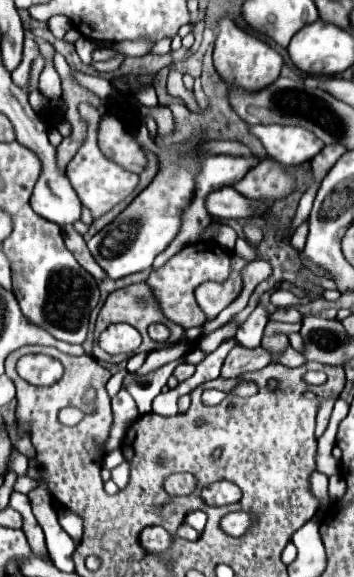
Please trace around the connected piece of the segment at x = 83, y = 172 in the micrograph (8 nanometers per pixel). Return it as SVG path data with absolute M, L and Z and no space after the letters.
M82 102L78 104L78 110L82 114L82 118L88 120L88 136L84 140L84 144L80 146L80 150L76 152L76 156L70 160L68 168L66 168L66 174L68 174L68 180L72 184L72 188L76 190L78 198L82 200L84 206L90 208L92 216L94 218L100 218L102 214L106 214L108 210L112 210L118 202L122 202L126 196L130 196L136 186L138 186L138 175L128 172L128 170L122 170L122 166L118 166L114 160L110 160L108 156L102 154L100 146L98 146L98 128L100 128L100 122L104 118L104 114L110 114L110 112L116 112L118 110L118 104L112 102L112 106L108 106L106 112L100 112L96 106L88 104L88 102Z

